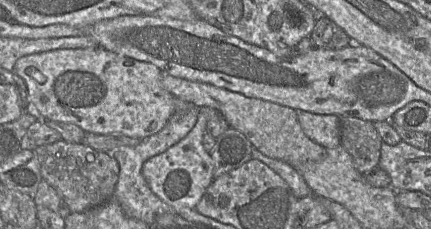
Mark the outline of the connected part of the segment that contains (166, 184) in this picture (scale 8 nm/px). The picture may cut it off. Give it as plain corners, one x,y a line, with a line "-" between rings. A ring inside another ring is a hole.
211,107
199,108
199,117
189,134
165,152
144,162
142,174
151,191
174,209
195,208
206,189
214,180
211,154
203,146
208,120
219,113

